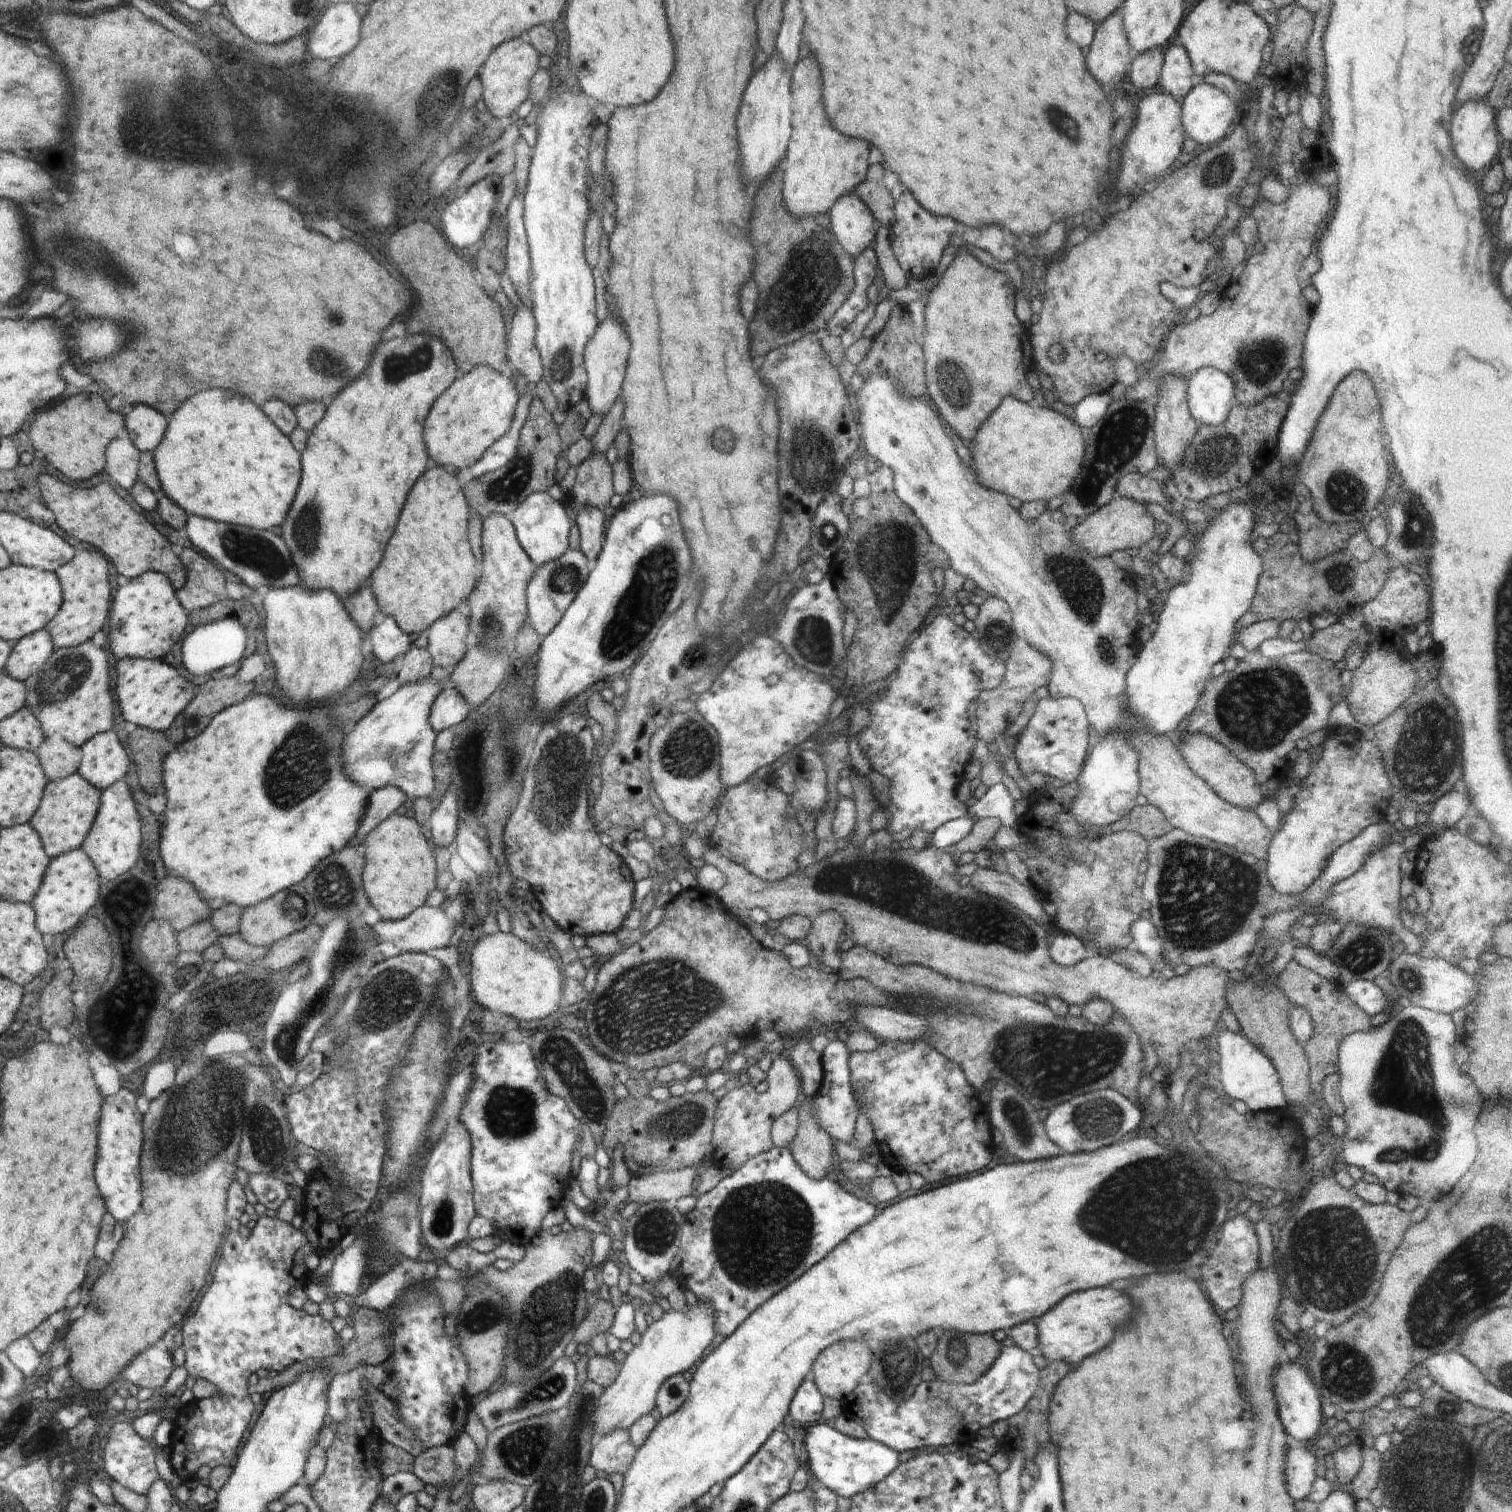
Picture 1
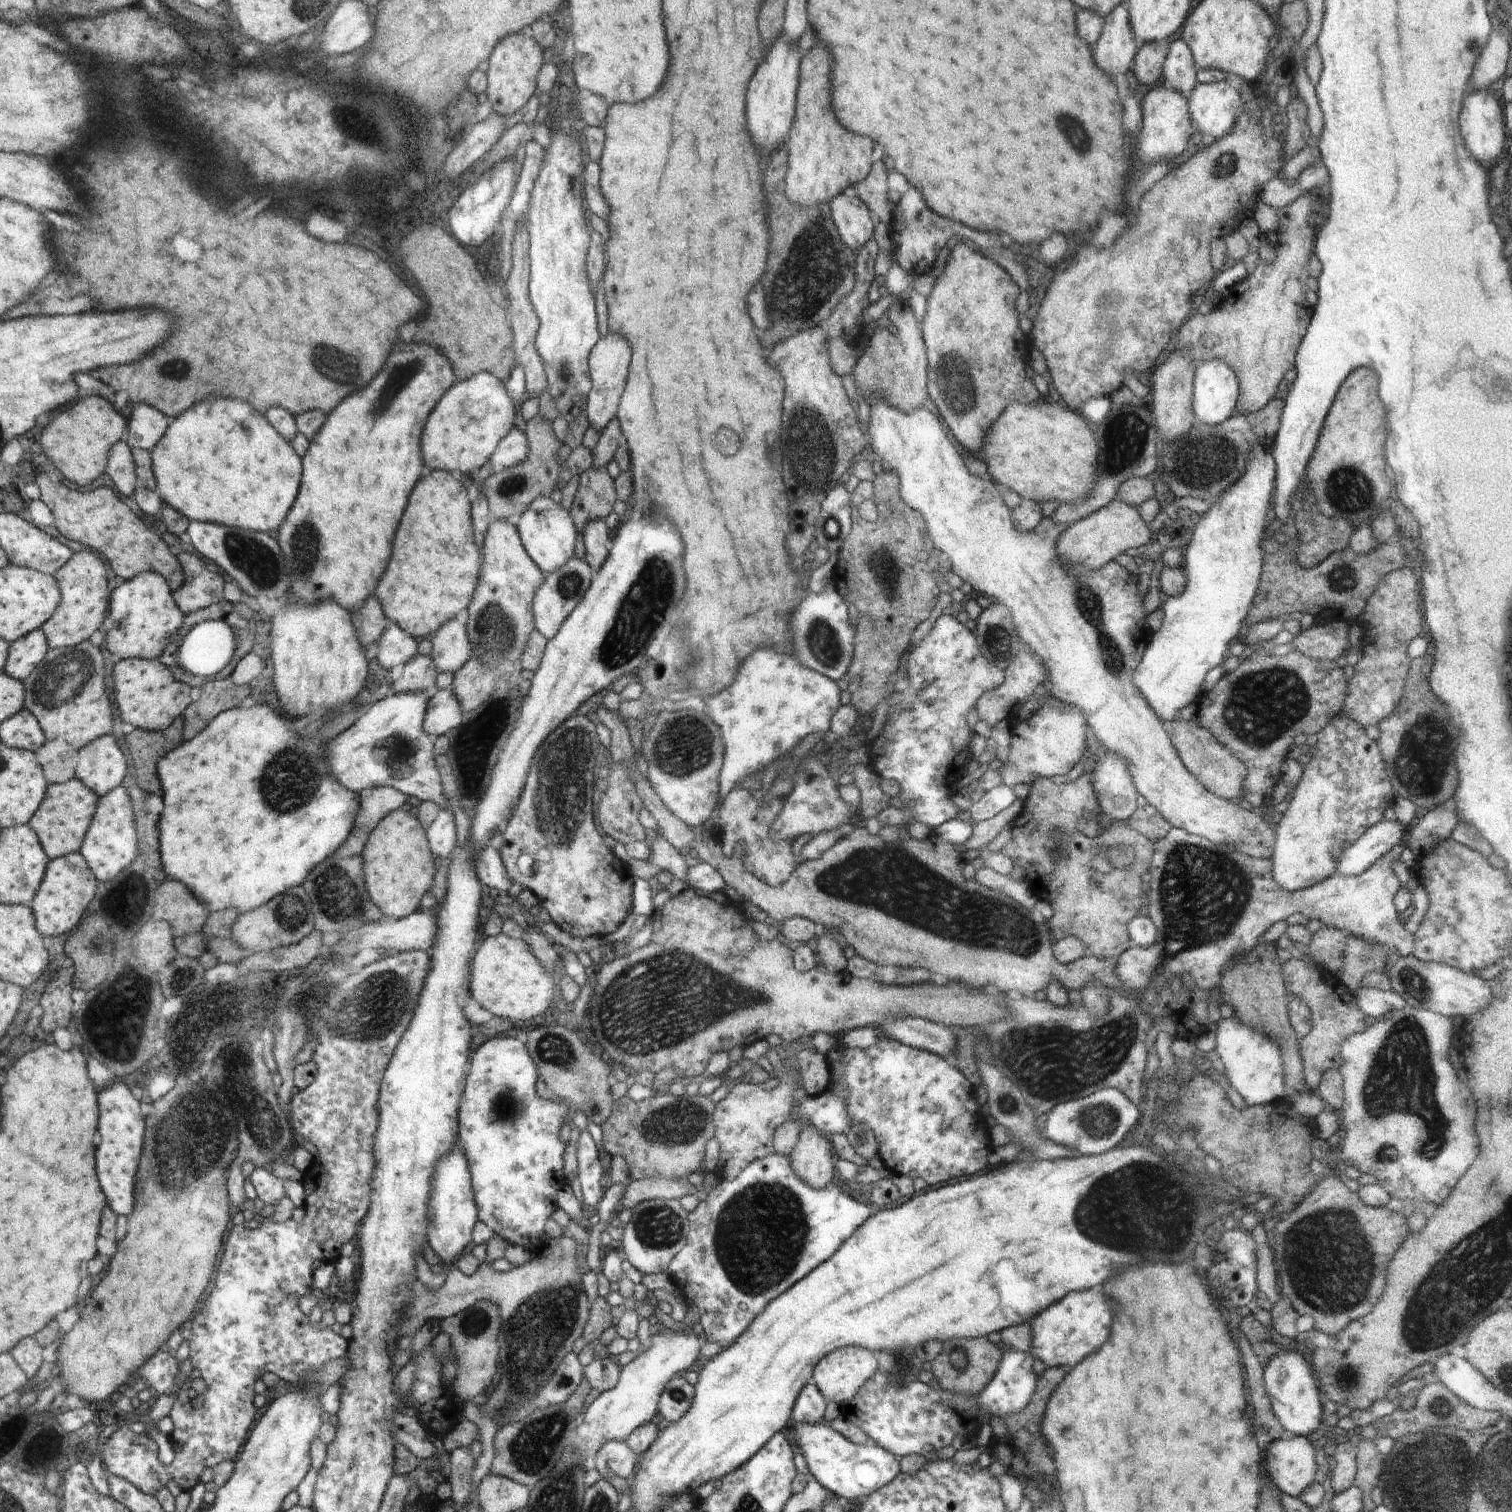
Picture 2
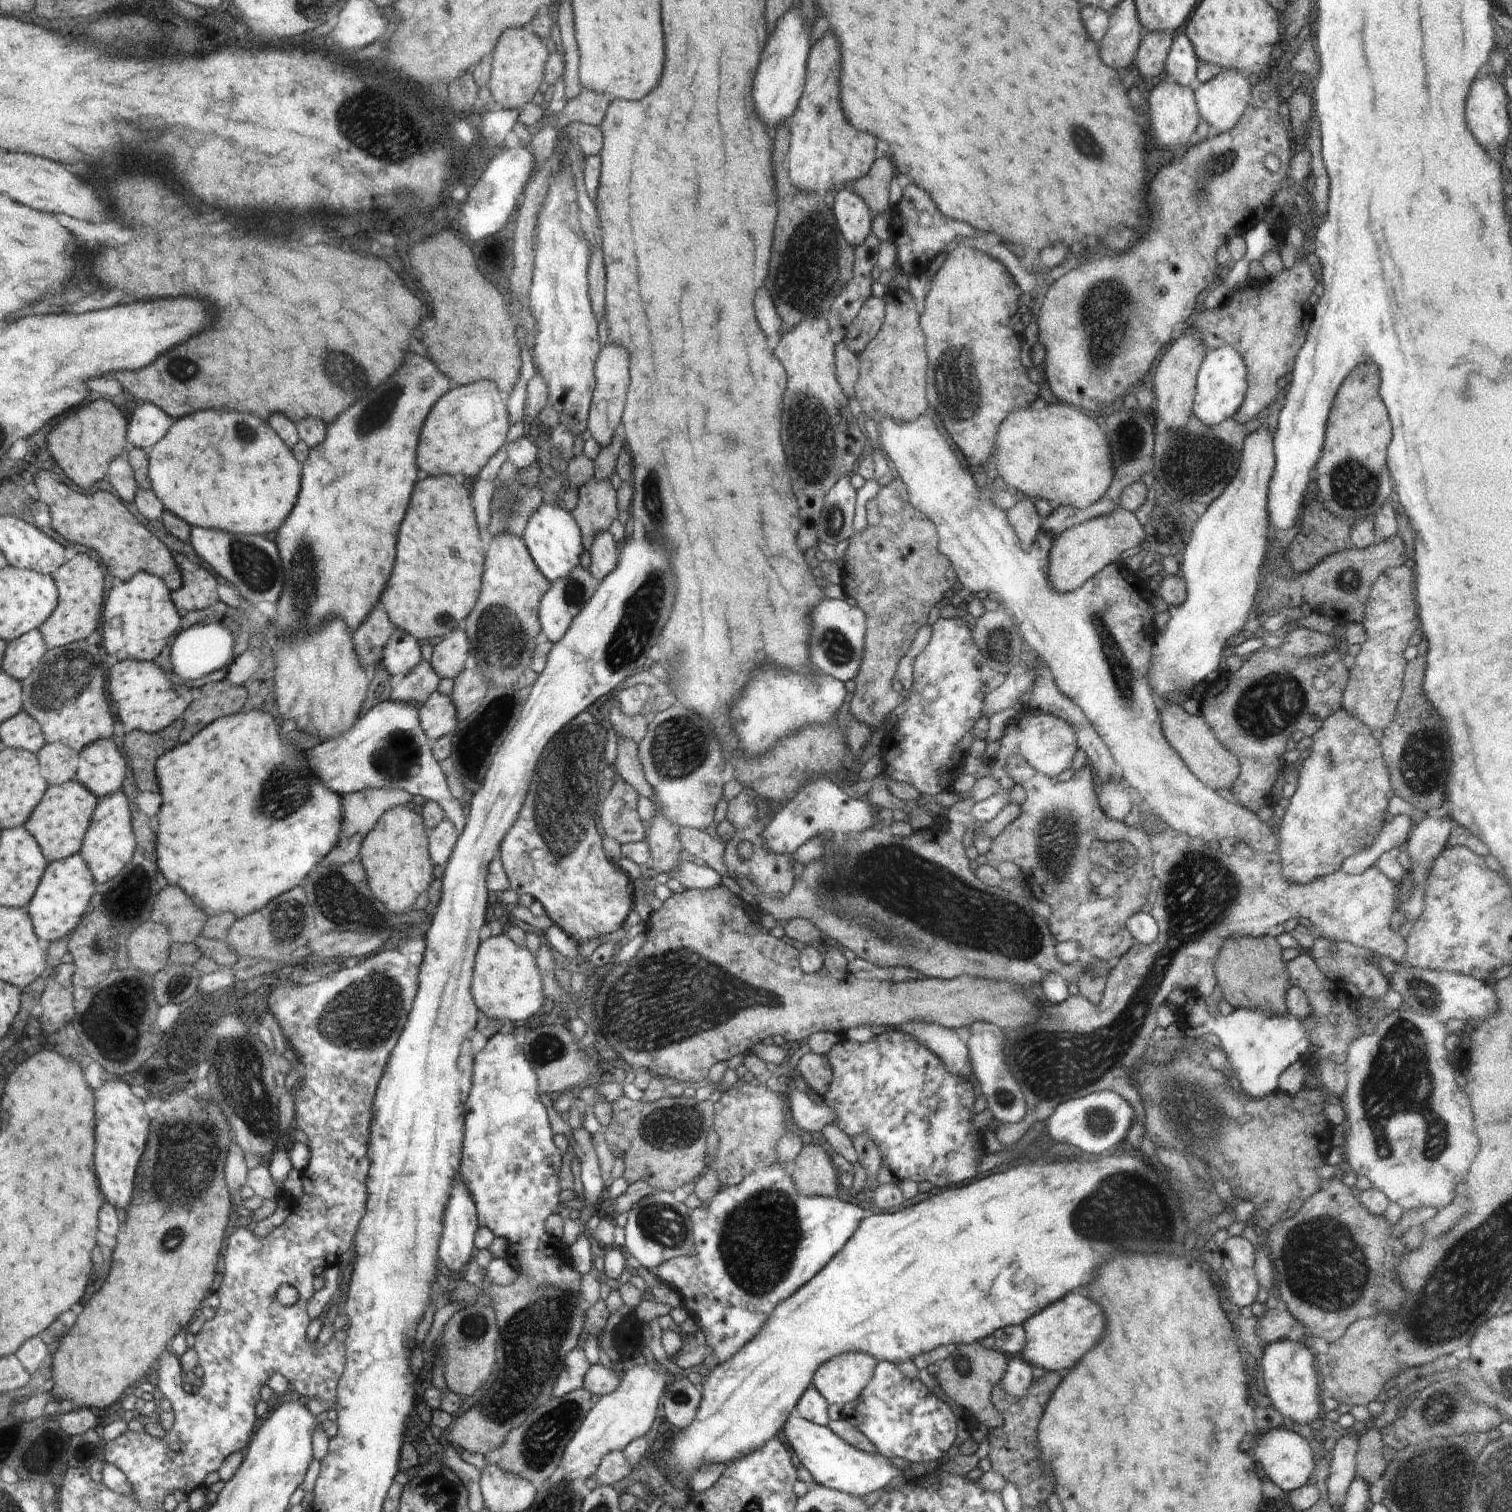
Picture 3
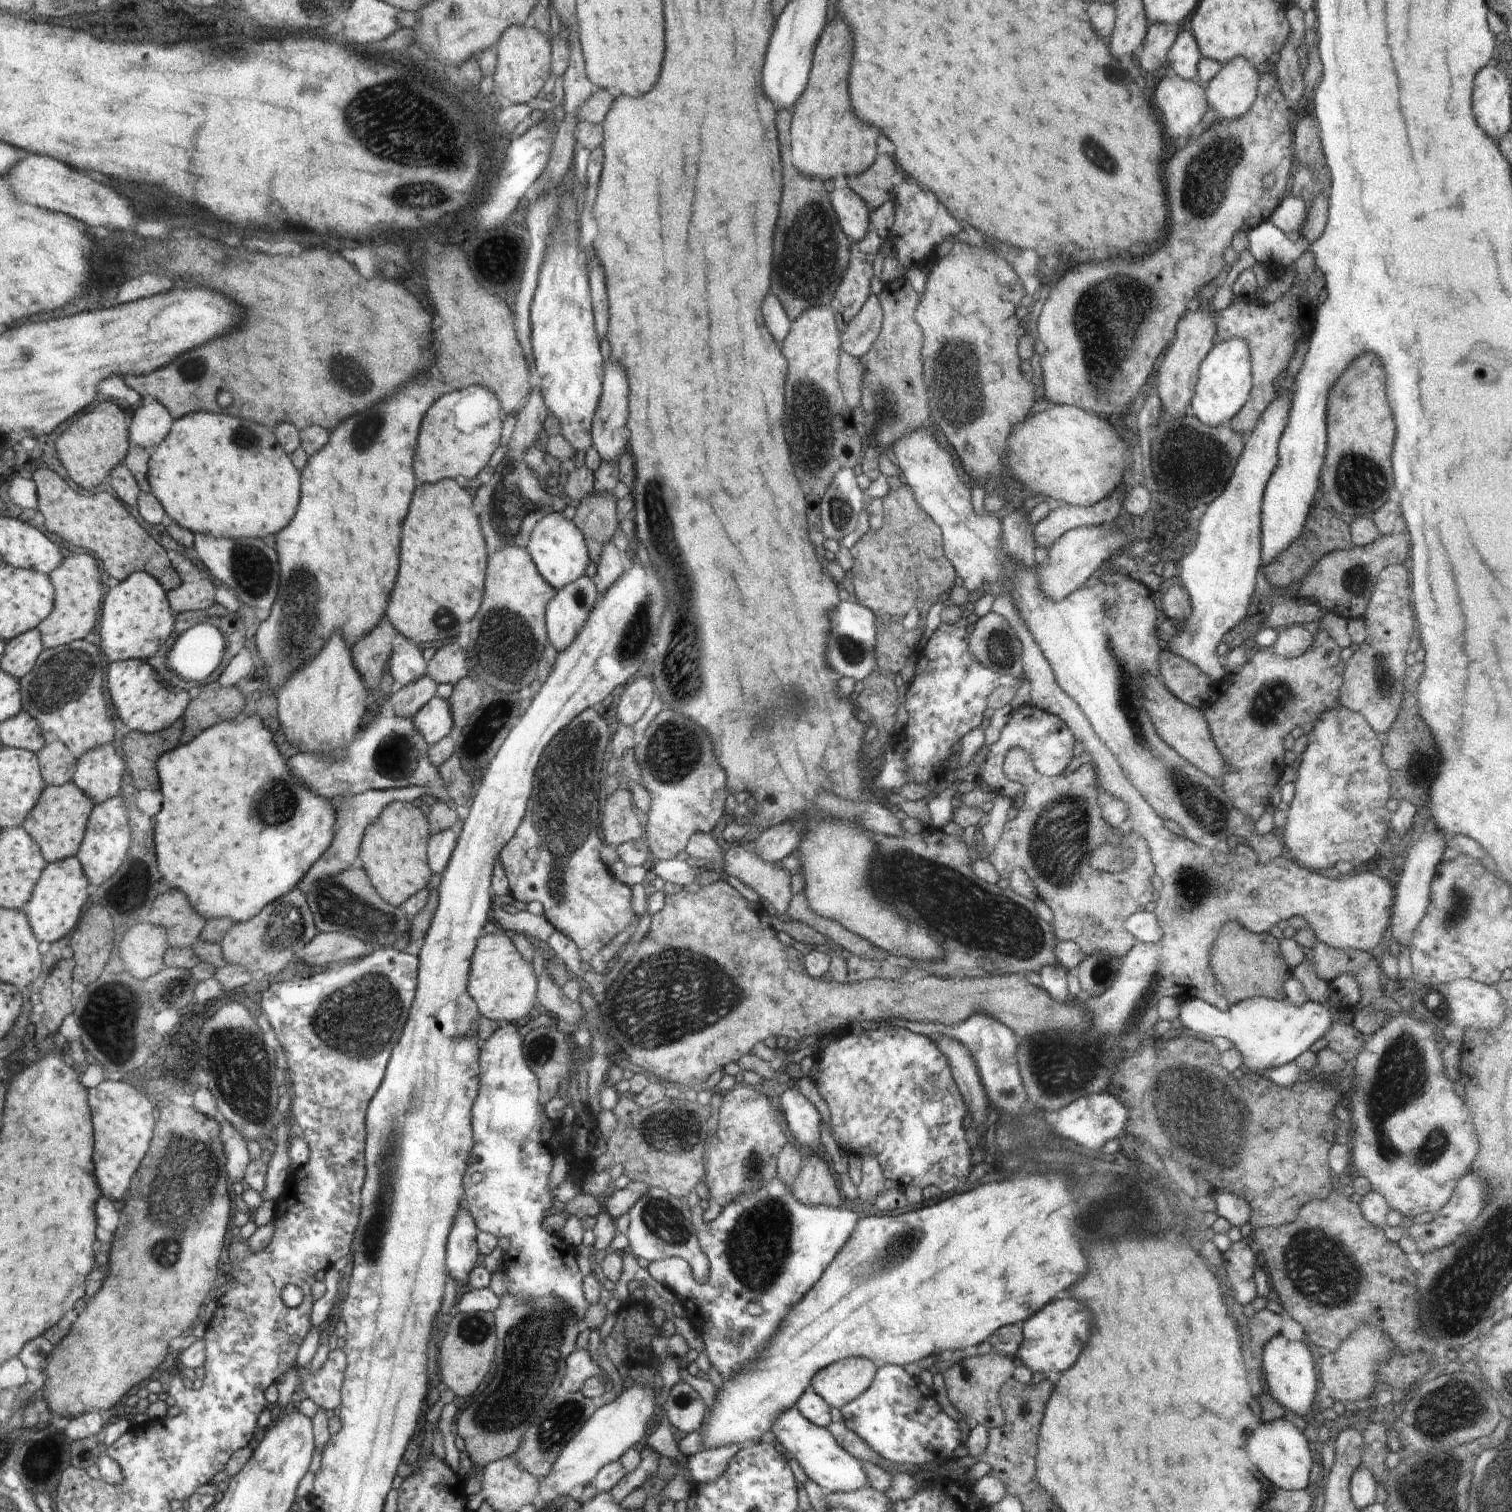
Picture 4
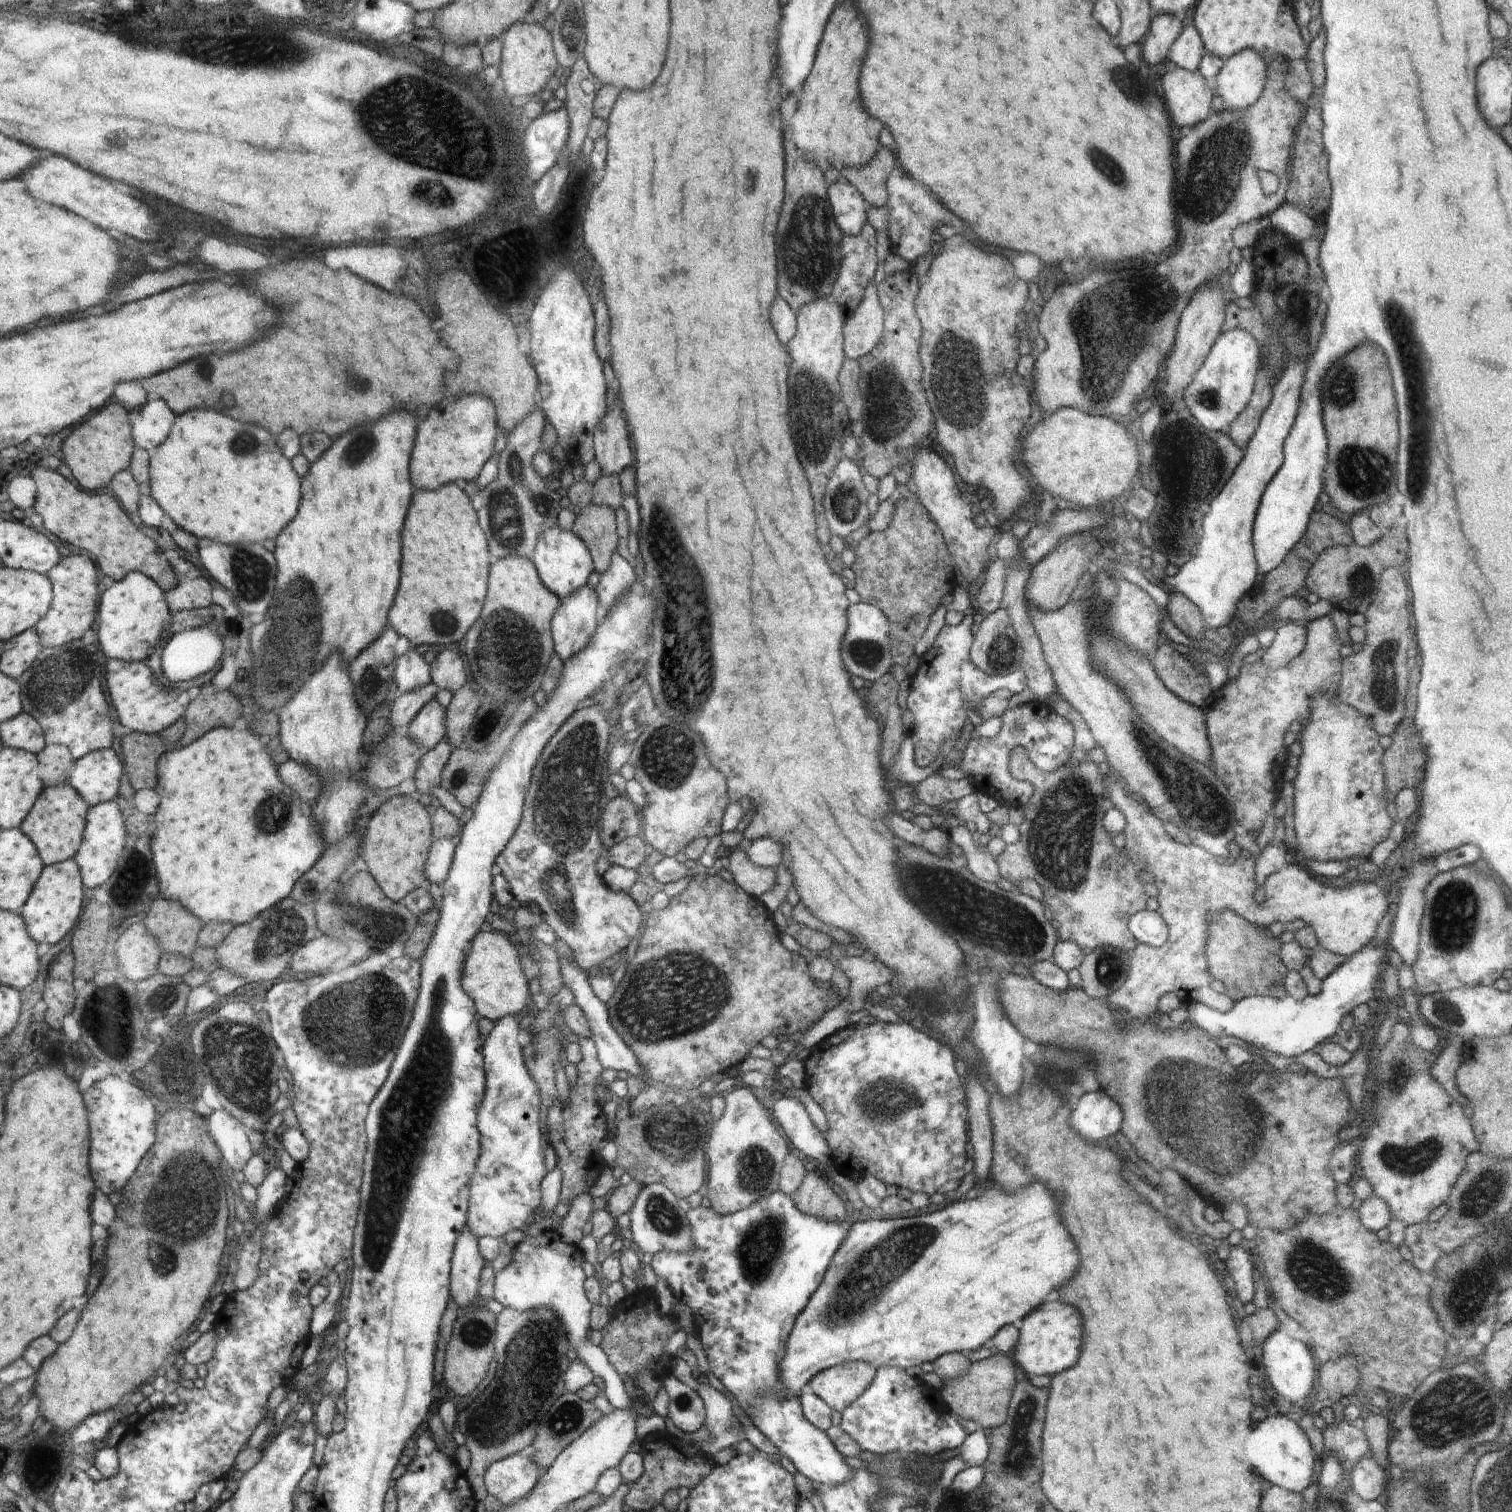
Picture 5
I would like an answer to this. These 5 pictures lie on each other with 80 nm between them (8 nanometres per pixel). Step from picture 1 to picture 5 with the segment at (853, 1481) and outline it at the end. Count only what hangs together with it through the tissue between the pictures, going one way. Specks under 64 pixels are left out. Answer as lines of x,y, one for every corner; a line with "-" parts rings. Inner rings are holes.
778,1189
770,1196
737,1213
721,1215
712,1207
707,1208
700,1206
691,1208
687,1212
687,1217
693,1238
693,1249
686,1252
662,1249
656,1254
653,1254
651,1266
657,1277
660,1276
660,1278
664,1278
664,1280
672,1286
676,1300
690,1306
692,1316
694,1316
694,1325
699,1332
699,1340
706,1353
711,1373
716,1376
728,1389
728,1392
738,1400
738,1404
740,1404
742,1410
744,1410
756,1428
758,1428
772,1444
776,1445
781,1456
786,1456
802,1476
806,1476
808,1480
812,1480
813,1483
818,1485
842,1485
845,1484
846,1481
852,1480
852,1469
845,1464
844,1457
836,1450
836,1447
832,1444
832,1441
828,1438
825,1431
815,1427
813,1423
805,1417
799,1395
787,1391
785,1384
781,1381
779,1371
781,1369
782,1359
786,1354
786,1343
789,1340
790,1333
793,1332
793,1326
796,1325
797,1318
801,1316
801,1312
805,1309
805,1306
809,1304
809,1298
820,1288
825,1273
828,1272
829,1265
848,1234
848,1224
846,1224
846,1222
831,1223
826,1219
818,1219
817,1216
806,1215
805,1212
802,1212
802,1210
796,1206
792,1198

